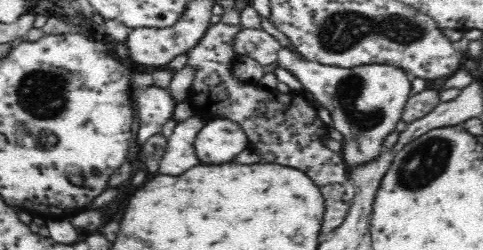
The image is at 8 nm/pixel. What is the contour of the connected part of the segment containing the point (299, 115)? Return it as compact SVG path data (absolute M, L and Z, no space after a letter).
M221 22L215 26L210 26L198 45L188 51L188 65L194 65L197 68L196 80L193 82L193 87L187 95L187 98L194 105L195 115L203 117L207 121L224 118L236 122L241 129L244 129L244 133L248 134L248 145L250 145L250 149L262 153L262 159L264 161L288 165L288 167L300 169L304 173L307 173L315 181L316 185L318 185L324 197L324 207L326 207L324 215L326 217L324 217L324 225L322 225L320 231L326 233L338 228L342 225L344 219L348 217L350 205L354 205L356 188L350 181L347 166L340 152L333 152L326 146L328 126L320 120L315 107L303 95L296 93L284 95L284 93L279 93L276 89L265 89L257 85L257 83L241 83L233 79L233 67L235 66L237 57L232 52L232 41L235 40L235 35L241 29L242 26L238 28L238 26L228 26Z

